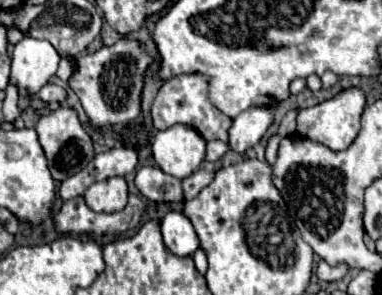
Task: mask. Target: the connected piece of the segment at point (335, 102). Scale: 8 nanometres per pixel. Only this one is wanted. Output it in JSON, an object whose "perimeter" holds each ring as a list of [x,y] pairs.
{"perimeter":[[[361,89],[341,91],[337,97],[333,97],[329,101],[323,101],[315,107],[299,111],[297,133],[305,139],[311,139],[315,143],[321,143],[321,145],[329,147],[331,151],[343,151],[353,143],[353,139],[359,133],[359,119],[361,119],[363,107],[365,107],[365,95],[363,95]]]}

